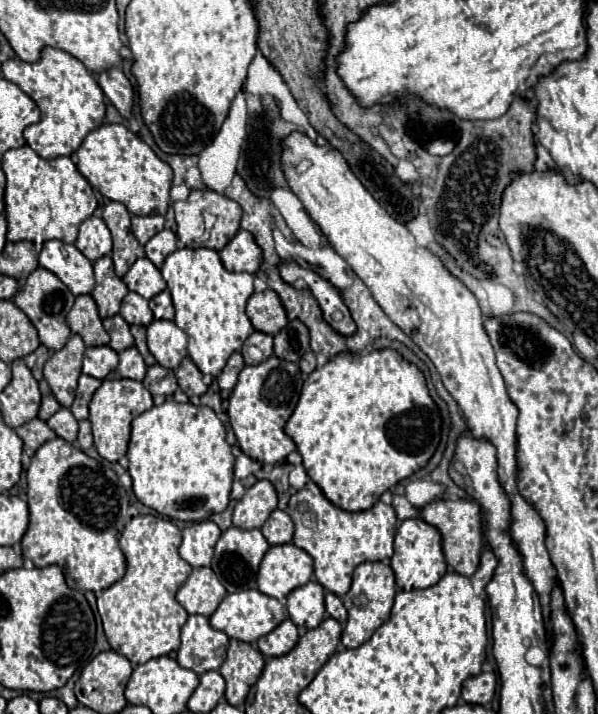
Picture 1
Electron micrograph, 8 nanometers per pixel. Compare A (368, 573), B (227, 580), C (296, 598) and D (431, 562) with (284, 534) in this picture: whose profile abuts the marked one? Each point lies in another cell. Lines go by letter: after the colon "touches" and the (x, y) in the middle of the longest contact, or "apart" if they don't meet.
A: apart
B: touches (264, 537)
C: apart
D: apart

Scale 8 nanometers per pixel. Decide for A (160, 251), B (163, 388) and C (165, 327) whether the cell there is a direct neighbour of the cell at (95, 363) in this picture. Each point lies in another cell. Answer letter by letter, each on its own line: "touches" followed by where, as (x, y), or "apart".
A: apart
B: apart
C: apart

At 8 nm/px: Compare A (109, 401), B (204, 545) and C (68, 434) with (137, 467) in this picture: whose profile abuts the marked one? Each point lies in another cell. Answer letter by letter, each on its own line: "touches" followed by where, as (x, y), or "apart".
A: touches (130, 429)
B: touches (201, 520)
C: apart

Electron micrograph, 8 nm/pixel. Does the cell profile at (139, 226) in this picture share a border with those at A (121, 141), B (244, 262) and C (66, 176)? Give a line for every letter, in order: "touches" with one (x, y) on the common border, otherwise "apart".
A: touches (148, 214)
B: apart
C: apart

